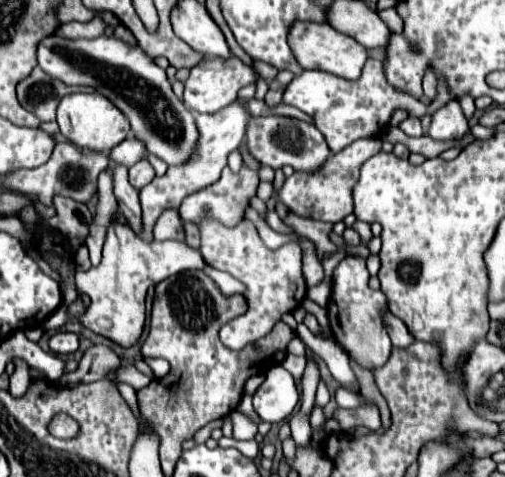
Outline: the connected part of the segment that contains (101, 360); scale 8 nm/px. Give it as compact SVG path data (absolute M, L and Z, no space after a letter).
M93 346L81 358L79 368L63 376L63 380L57 380L57 384L79 384L79 382L103 380L105 368L119 368L117 354L113 354L113 350L109 350L107 346Z

